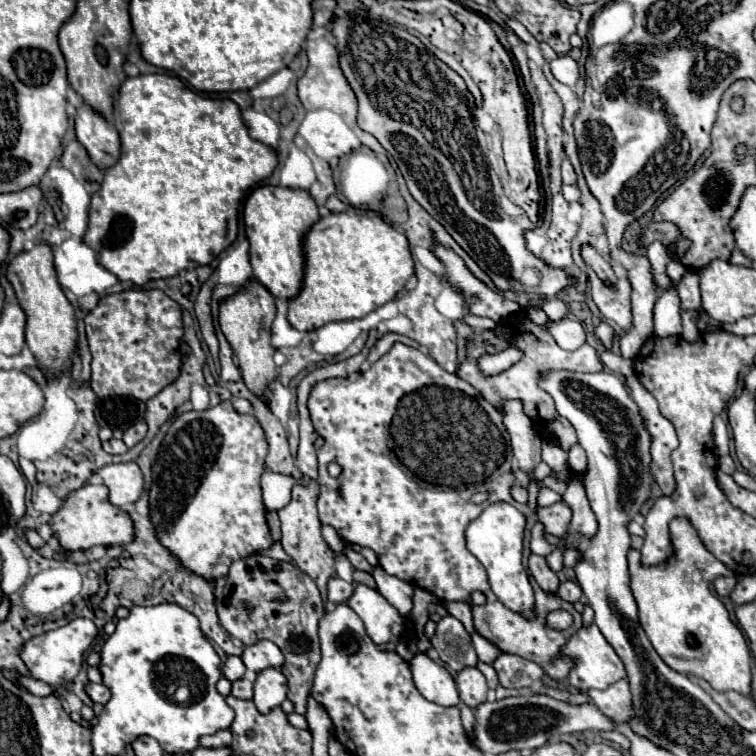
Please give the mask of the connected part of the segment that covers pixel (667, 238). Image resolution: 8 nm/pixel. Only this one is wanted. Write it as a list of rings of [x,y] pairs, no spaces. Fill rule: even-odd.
[[[650,223],[650,225],[644,229],[644,235],[642,235],[642,239],[640,239],[640,245],[650,245],[650,241],[662,241],[666,247],[672,245],[672,243],[676,243],[676,245],[678,245],[676,253],[678,253],[678,255],[684,255],[684,251],[686,251],[688,245],[690,245],[690,241],[686,241],[686,239],[680,235],[678,227],[672,225],[672,223]]]

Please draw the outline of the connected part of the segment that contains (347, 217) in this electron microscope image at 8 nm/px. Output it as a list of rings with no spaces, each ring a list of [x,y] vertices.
[[[351,208],[347,212],[330,213],[328,217],[322,217],[318,223],[312,225],[308,235],[304,237],[304,253],[304,287],[300,295],[290,299],[288,303],[288,321],[298,331],[312,331],[332,321],[360,319],[370,311],[378,309],[380,305],[392,301],[414,273],[414,261],[406,235],[396,231],[378,213],[370,210]]]

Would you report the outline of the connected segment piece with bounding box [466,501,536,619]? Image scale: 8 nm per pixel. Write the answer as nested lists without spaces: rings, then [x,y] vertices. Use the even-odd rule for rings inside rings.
[[[504,501],[502,503],[490,503],[482,511],[482,515],[468,525],[468,529],[466,529],[466,545],[468,545],[468,551],[484,565],[494,595],[508,609],[512,609],[514,613],[520,613],[526,619],[532,619],[532,615],[536,615],[536,611],[532,611],[532,607],[534,607],[534,591],[532,591],[532,585],[528,581],[526,571],[522,567],[522,535],[524,535],[524,523],[526,523],[524,515],[516,507],[512,507],[510,503],[504,503]]]

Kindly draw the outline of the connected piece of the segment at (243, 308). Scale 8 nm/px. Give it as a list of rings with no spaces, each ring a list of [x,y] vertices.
[[[258,281],[248,283],[240,293],[232,295],[230,299],[226,299],[220,305],[220,329],[224,333],[224,337],[228,339],[234,355],[238,357],[238,365],[242,369],[242,377],[246,387],[258,395],[260,399],[264,399],[264,403],[268,403],[266,397],[266,387],[278,379],[278,367],[272,361],[274,355],[274,347],[270,345],[270,325],[276,317],[276,305],[274,305],[274,297],[270,295],[270,291],[260,285]]]

